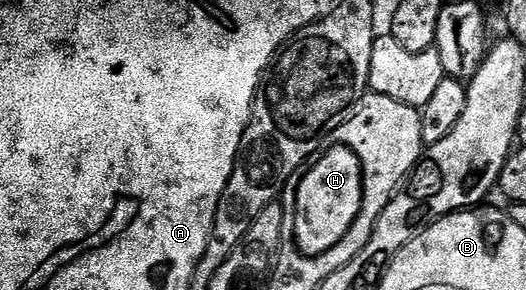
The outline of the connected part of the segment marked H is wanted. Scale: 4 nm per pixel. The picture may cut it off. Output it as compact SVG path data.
M332 144L328 146L320 157L308 168L296 193L295 241L301 254L318 256L319 253L331 249L338 244L340 237L353 227L354 219L362 207L362 165L358 155L347 146Z

